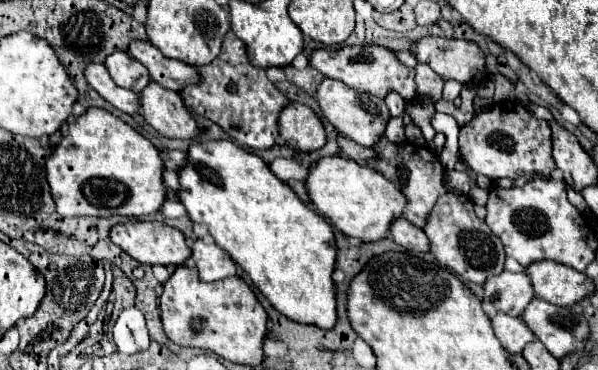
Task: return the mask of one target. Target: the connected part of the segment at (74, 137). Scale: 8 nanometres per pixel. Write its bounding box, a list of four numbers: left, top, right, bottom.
[46,108,166,216]

